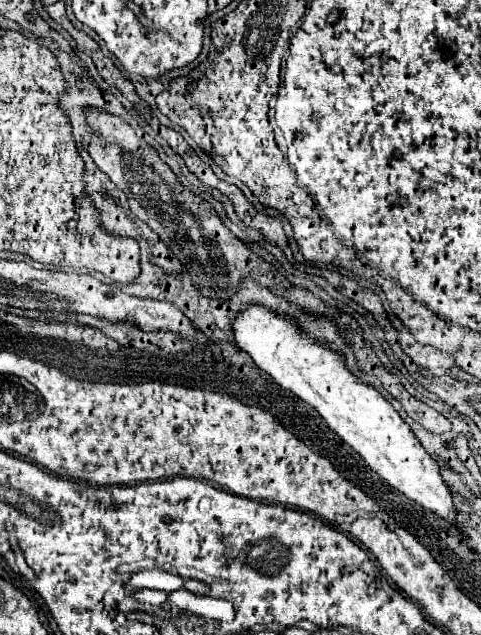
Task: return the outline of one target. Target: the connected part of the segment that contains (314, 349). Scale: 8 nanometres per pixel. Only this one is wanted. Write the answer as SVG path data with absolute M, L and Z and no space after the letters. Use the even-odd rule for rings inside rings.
M249 305L243 309L235 319L233 329L237 345L253 357L257 367L269 373L283 389L289 389L299 399L313 405L347 445L355 451L359 445L357 453L393 489L450 523L456 521L457 511L451 501L451 491L439 477L435 461L425 453L409 425L403 423L399 413L381 397L381 393L351 375L337 353L301 337L293 321L271 313L261 305ZM353 437L355 441L351 441Z

